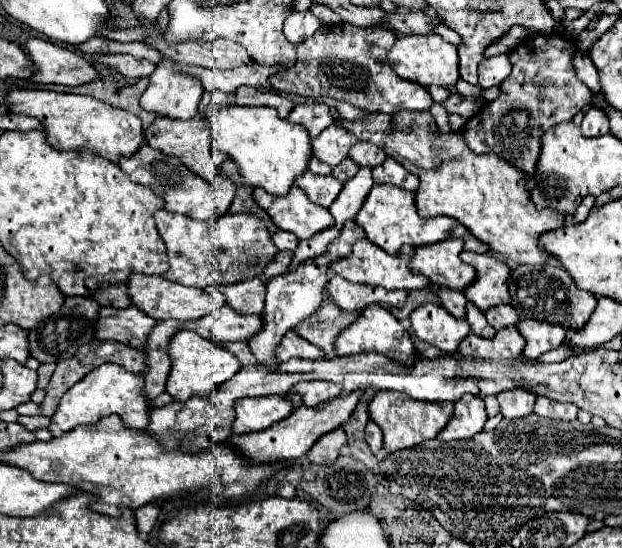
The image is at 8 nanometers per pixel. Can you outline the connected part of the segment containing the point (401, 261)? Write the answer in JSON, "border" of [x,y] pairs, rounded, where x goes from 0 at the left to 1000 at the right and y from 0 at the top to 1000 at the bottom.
{"border":[[[582,436],[582,440],[572,440],[569,443],[569,454],[566,454],[566,465],[563,469],[553,469],[553,473],[543,473],[531,484],[531,491],[566,513],[566,516],[582,516],[582,520],[601,520],[601,524],[617,524],[624,531],[630,527],[682,527],[691,520],[691,509],[688,505],[675,505],[675,502],[666,502],[656,487],[656,473],[650,469],[640,469],[640,465],[624,465],[614,451],[601,447],[598,440],[592,436]]]}

